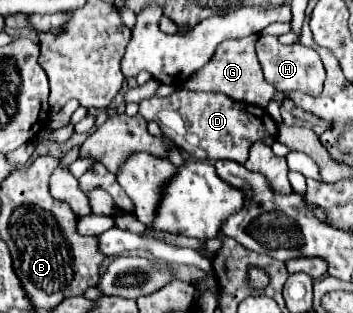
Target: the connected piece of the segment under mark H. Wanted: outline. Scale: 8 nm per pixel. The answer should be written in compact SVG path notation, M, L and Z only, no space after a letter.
M261 35L255 43L259 63L263 67L265 79L277 89L277 91L301 91L307 95L317 97L323 91L323 81L325 81L325 69L319 59L319 55L303 45L281 45L277 37L273 35Z

